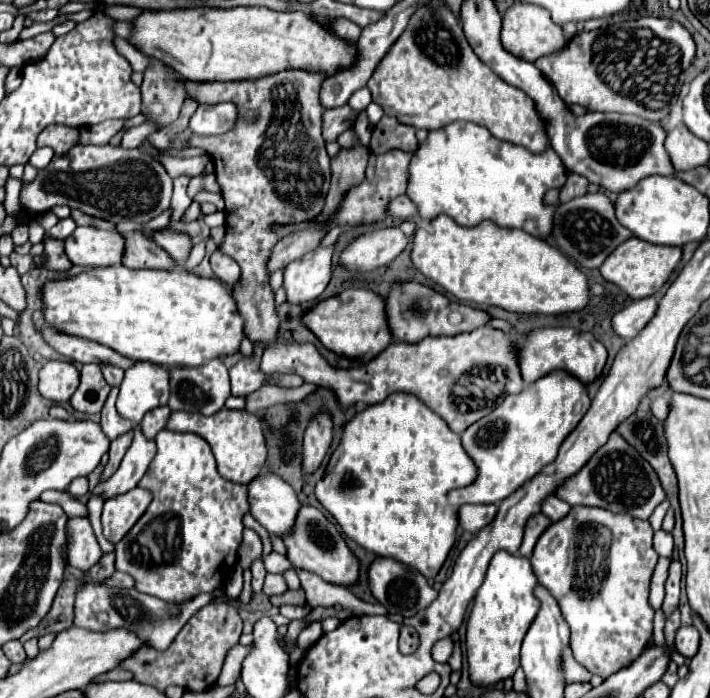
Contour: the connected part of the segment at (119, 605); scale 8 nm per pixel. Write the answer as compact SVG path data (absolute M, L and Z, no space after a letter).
M85 572L81 576L81 586L75 594L75 606L77 606L77 626L79 628L87 628L87 630L95 630L101 632L105 630L105 626L111 628L123 628L127 626L129 630L143 630L143 638L157 650L165 650L175 636L179 634L179 630L185 626L185 622L191 618L191 614L195 614L199 608L203 608L205 604L213 602L215 598L223 596L225 588L221 588L219 592L213 594L199 594L193 600L187 600L183 604L179 604L179 618L171 620L167 616L167 610L171 608L169 602L163 602L159 598L147 596L137 592L135 588L111 588L103 582L95 582L89 578L89 574Z

